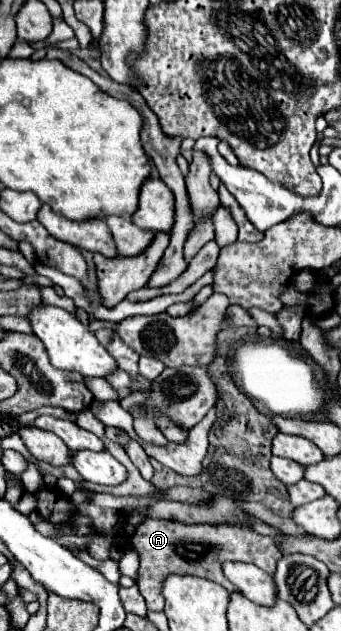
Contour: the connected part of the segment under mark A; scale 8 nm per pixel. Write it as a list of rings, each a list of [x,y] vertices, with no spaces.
[[[146,518],[134,536],[122,536],[118,534],[118,544],[120,548],[136,548],[140,554],[140,578],[138,578],[138,588],[140,594],[144,596],[146,604],[150,610],[162,610],[164,608],[164,596],[162,596],[162,584],[164,578],[170,574],[190,574],[198,578],[208,578],[212,582],[222,584],[228,592],[238,592],[236,586],[232,586],[224,572],[222,564],[232,560],[232,562],[248,562],[254,566],[260,566],[266,572],[274,572],[278,560],[282,558],[280,548],[276,546],[274,538],[260,536],[254,530],[242,530],[238,526],[228,526],[228,524],[182,524],[174,520],[154,520]]]

